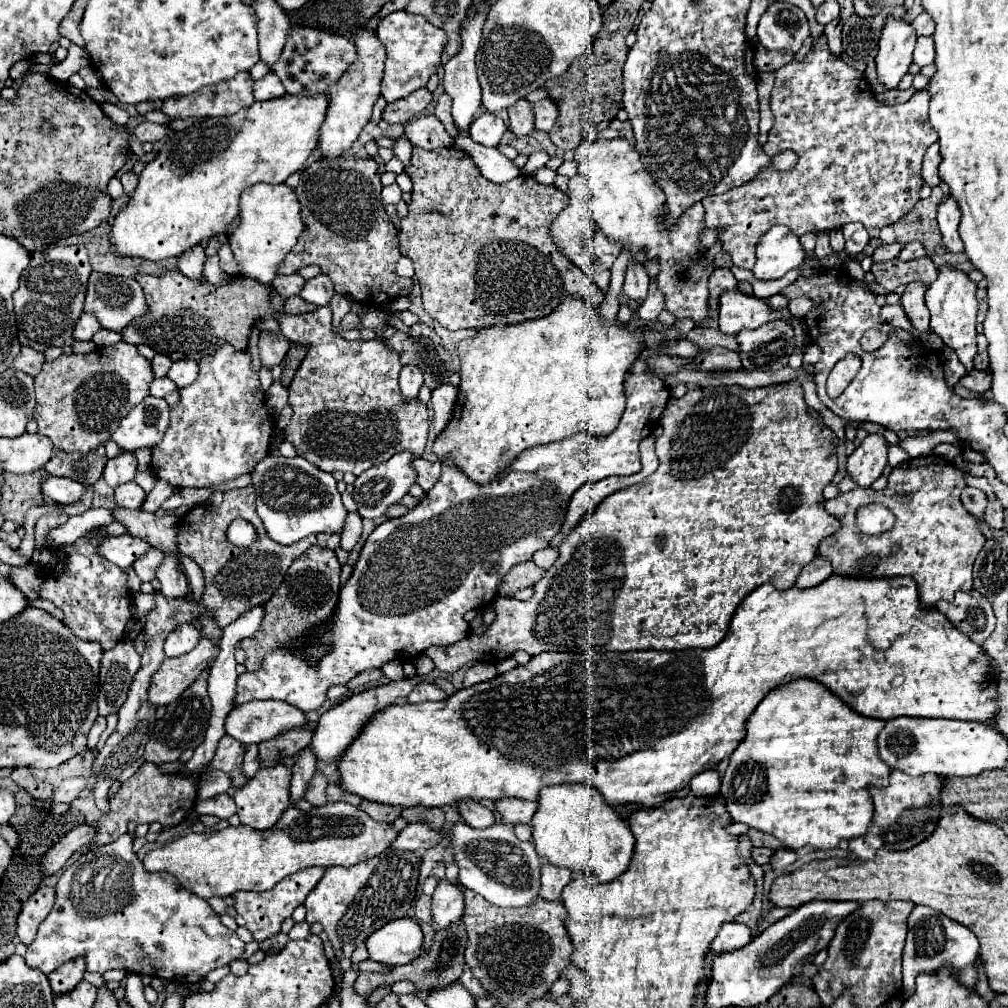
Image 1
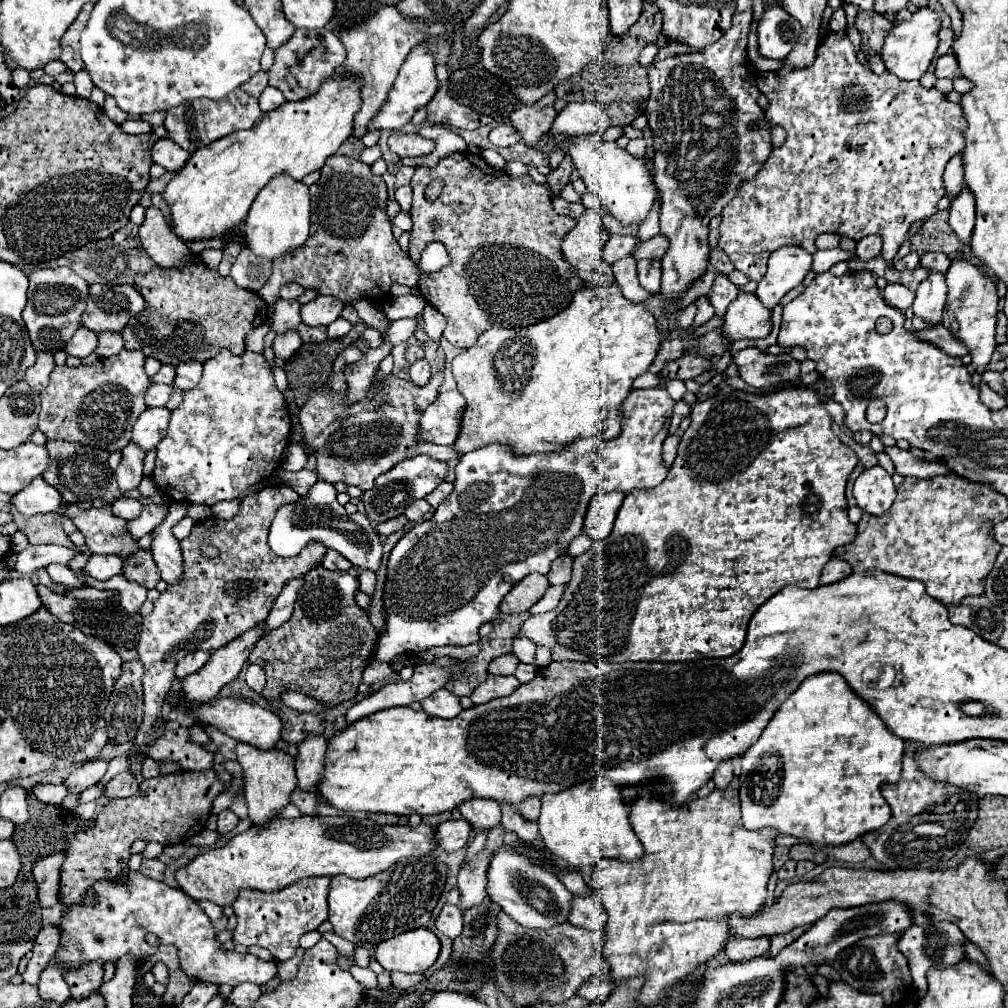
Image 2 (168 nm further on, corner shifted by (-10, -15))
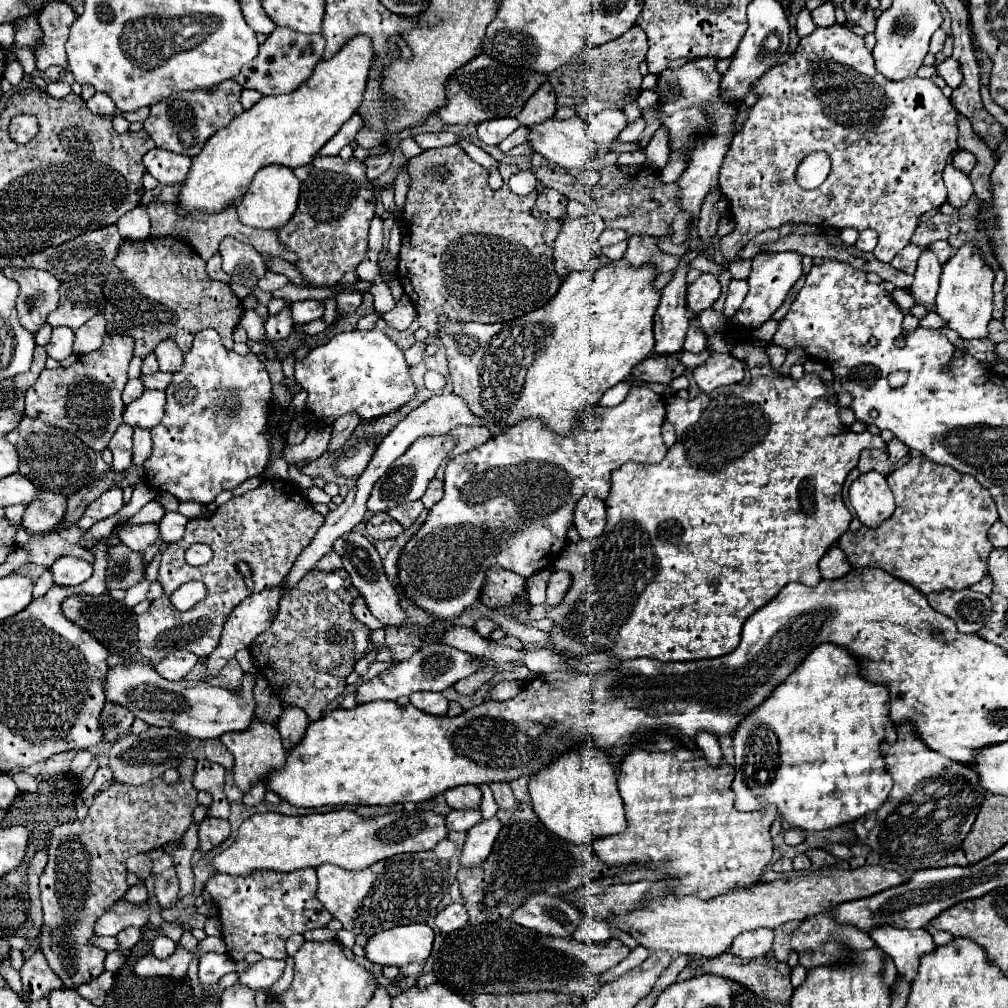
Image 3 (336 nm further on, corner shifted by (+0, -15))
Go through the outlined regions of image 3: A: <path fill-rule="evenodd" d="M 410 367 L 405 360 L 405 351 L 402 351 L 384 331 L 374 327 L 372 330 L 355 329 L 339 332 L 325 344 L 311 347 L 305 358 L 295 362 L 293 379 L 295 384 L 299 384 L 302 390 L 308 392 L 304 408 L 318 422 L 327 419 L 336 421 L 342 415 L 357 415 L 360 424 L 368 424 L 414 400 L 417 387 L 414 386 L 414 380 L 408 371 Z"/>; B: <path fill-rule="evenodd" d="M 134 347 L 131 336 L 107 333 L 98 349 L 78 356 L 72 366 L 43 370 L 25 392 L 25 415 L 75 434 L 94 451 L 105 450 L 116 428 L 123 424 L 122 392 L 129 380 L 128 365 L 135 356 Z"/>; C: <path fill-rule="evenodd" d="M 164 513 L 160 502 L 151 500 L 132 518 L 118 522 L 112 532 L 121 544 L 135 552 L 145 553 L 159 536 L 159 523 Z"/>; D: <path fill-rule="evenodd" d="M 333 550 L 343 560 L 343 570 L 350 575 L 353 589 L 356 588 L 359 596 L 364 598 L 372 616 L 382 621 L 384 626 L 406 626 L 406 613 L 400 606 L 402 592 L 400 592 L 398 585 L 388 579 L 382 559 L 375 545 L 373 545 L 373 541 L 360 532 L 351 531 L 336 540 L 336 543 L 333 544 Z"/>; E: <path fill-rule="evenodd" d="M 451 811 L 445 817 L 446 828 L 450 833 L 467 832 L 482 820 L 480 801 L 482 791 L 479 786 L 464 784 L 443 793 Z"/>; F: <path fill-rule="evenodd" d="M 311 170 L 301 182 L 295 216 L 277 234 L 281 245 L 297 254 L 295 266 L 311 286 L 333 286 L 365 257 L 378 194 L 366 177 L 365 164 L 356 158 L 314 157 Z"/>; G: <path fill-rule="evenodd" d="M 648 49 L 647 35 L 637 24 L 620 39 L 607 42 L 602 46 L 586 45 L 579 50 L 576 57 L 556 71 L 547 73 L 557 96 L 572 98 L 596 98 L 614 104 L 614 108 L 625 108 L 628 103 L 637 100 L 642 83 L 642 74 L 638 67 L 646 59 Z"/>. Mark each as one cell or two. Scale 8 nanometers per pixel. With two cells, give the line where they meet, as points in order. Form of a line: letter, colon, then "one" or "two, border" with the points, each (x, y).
A: one
B: one
C: two, border (128, 520), (133, 523), (158, 523)
D: one
E: two, border (479, 807), (465, 808), (451, 809)
F: one
G: one

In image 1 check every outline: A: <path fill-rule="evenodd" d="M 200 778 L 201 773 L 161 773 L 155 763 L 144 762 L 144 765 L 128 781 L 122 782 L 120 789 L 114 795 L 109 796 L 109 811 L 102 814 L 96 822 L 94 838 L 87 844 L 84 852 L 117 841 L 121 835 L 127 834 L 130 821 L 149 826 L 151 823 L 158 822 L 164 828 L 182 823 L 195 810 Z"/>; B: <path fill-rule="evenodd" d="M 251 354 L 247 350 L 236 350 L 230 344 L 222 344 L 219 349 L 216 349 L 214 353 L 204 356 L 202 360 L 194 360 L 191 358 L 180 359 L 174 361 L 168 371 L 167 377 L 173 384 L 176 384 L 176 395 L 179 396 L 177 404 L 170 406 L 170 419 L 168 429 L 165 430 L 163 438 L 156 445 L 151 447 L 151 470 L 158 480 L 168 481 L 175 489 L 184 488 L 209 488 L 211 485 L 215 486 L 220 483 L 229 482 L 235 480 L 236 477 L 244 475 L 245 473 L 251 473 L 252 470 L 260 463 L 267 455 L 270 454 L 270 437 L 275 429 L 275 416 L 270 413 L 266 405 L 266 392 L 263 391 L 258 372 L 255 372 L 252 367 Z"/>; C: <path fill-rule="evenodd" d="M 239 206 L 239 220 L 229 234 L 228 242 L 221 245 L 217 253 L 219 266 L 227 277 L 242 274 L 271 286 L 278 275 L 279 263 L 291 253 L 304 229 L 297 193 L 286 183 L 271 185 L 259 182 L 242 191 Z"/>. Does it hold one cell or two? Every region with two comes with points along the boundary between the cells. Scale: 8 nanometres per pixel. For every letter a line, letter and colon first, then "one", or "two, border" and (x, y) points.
A: one
B: two, border (198, 361), (196, 378), (189, 384), (177, 389)
C: two, border (227, 242), (239, 265), (240, 273)

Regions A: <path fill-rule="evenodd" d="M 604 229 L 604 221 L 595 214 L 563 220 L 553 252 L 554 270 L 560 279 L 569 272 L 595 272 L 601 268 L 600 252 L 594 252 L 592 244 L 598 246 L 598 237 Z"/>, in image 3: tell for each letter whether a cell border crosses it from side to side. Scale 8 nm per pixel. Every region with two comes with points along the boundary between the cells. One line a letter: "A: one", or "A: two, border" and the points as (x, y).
A: one

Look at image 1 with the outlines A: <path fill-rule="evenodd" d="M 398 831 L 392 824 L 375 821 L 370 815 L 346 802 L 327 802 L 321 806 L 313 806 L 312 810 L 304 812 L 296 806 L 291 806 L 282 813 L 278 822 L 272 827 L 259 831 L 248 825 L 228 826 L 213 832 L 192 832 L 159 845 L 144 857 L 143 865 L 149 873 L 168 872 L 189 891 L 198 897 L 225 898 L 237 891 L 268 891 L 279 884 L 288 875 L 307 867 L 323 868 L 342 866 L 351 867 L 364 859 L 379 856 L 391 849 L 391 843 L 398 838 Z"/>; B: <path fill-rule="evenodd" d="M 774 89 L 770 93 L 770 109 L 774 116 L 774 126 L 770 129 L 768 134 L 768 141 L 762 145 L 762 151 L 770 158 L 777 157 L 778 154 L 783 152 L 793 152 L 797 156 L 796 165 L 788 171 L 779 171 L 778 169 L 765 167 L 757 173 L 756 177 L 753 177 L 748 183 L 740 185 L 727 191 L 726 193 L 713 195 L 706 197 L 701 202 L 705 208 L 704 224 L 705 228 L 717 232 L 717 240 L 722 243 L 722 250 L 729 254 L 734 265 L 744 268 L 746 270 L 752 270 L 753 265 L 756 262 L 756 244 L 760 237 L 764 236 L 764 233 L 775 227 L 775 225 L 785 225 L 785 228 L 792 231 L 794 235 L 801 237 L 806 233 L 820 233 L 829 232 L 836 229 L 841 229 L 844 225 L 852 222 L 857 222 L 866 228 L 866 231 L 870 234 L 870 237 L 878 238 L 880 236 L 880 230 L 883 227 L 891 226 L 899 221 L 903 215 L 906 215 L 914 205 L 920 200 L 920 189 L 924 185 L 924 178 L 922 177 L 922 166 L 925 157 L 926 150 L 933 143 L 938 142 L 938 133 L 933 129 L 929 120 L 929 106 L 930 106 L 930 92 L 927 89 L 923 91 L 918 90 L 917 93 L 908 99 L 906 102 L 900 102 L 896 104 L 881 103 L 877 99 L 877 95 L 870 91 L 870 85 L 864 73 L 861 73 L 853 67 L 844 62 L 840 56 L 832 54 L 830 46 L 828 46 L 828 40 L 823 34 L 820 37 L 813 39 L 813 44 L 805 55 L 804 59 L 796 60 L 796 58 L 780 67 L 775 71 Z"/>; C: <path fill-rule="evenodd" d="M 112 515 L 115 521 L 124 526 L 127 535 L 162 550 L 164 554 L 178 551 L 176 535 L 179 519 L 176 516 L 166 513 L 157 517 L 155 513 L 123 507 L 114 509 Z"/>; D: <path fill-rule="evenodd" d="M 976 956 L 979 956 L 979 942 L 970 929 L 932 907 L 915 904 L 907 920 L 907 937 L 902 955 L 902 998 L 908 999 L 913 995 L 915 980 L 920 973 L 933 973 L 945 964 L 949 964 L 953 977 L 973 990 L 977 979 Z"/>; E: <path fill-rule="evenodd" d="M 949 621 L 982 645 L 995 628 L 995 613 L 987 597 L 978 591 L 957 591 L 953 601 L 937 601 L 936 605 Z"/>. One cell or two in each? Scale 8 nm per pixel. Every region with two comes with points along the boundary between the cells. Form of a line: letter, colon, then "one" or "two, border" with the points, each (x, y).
A: one
B: one
C: one
D: one
E: one

